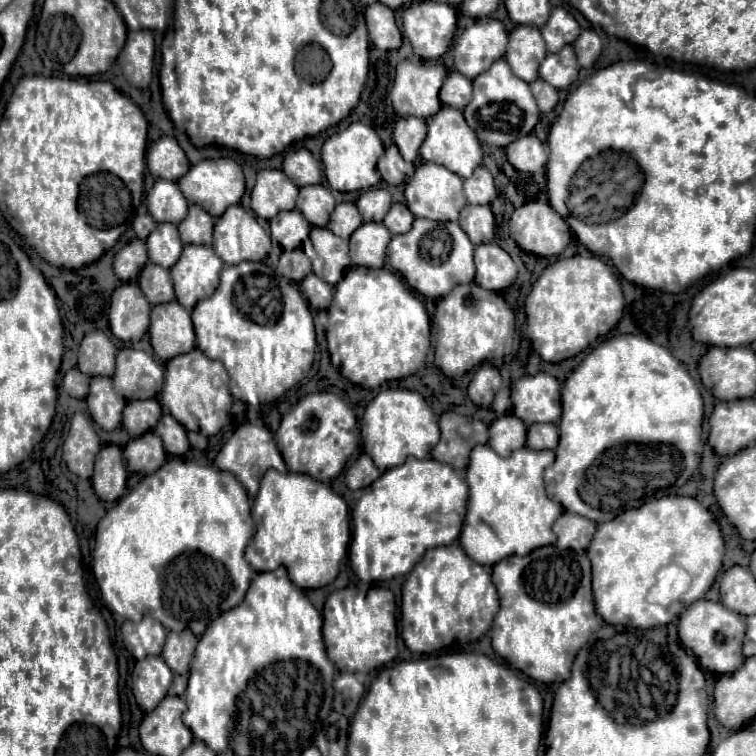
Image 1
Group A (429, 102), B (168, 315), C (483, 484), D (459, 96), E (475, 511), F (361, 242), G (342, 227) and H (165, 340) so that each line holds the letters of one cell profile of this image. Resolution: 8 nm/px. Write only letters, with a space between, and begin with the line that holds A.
A
B H
C E
D
F
G

